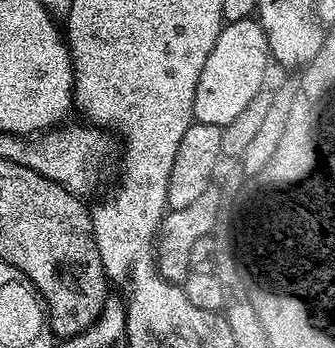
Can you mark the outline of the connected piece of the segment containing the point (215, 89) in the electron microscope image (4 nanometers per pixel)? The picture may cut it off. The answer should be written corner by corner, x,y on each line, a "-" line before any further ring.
245,17
239,21
223,24
220,35
216,39
216,47
212,47
212,55
208,55
208,63
204,63
204,71
200,71
200,79
196,83
194,96
194,119
200,125
217,125
223,127
232,123
248,106
253,97
262,90
266,77
266,64
271,64
270,48
266,42
266,33
257,20

